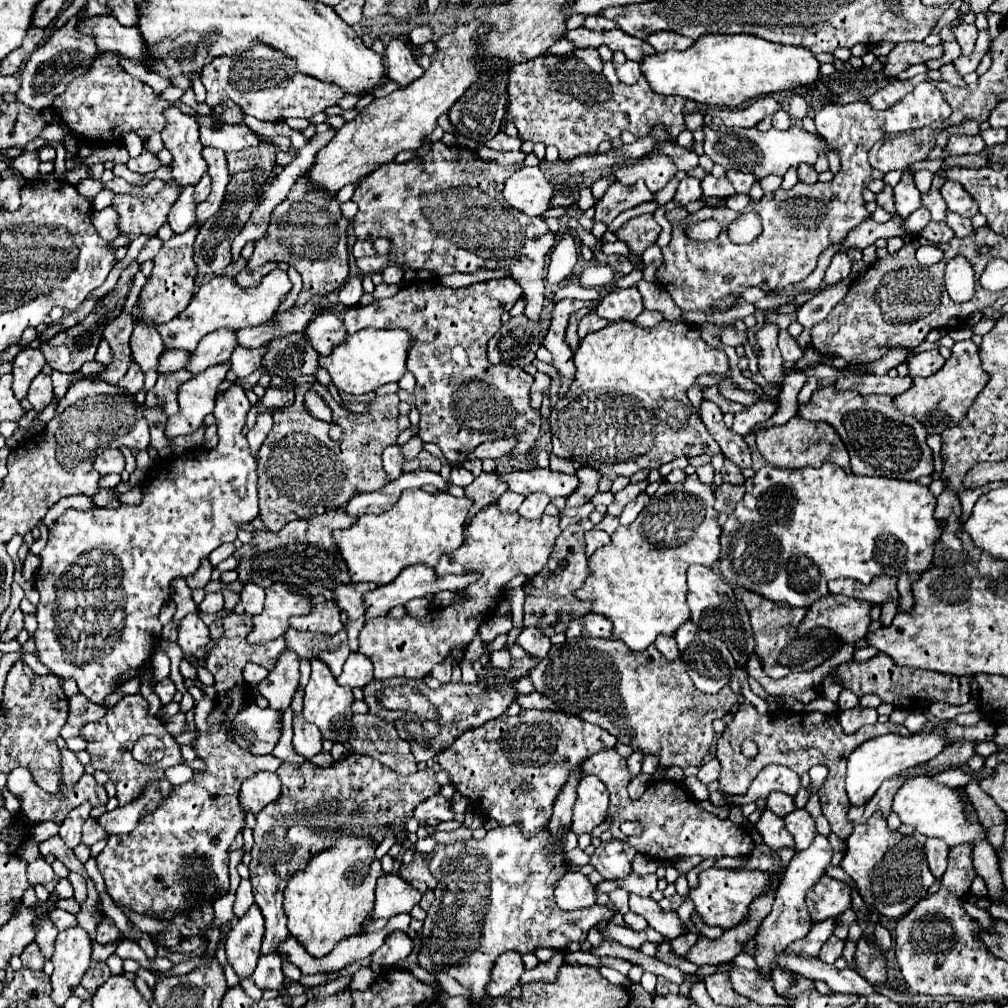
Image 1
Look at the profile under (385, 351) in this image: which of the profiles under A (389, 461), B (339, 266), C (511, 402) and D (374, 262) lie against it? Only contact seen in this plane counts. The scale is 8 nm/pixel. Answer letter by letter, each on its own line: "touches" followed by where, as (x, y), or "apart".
A: apart
B: apart
C: touches (391, 328)
D: apart

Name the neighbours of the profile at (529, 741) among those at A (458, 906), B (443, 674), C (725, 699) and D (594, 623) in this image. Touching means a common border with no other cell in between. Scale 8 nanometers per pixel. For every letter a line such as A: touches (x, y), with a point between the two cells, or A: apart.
A: touches (521, 829)
B: apart
C: touches (592, 723)
D: apart

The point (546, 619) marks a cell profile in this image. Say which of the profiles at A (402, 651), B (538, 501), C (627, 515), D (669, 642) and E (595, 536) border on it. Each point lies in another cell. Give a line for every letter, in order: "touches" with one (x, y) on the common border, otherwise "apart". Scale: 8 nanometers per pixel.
A: touches (548, 557)
B: apart
C: apart
D: apart
E: touches (585, 544)

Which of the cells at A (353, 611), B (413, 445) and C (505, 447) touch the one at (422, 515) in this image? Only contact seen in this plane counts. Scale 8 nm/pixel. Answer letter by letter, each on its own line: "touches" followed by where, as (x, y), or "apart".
A: touches (366, 581)
B: apart
C: apart

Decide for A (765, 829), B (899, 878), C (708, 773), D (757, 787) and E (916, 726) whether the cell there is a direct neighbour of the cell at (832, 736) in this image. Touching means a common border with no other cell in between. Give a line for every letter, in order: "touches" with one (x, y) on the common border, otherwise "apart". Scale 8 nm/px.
A: apart
B: touches (851, 833)
C: touches (719, 767)
D: touches (767, 765)
E: touches (906, 728)

